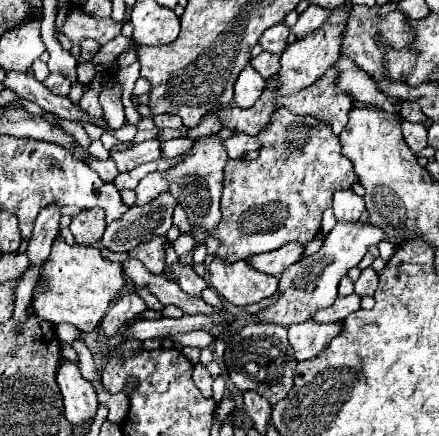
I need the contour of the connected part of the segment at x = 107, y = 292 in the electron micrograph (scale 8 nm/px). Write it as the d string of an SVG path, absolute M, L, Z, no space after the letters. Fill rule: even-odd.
M58 236L54 240L50 258L42 266L42 284L34 290L32 308L38 316L50 320L52 324L68 322L82 332L92 332L104 318L106 308L118 298L124 286L126 276L122 264L106 260L94 246L68 246Z

